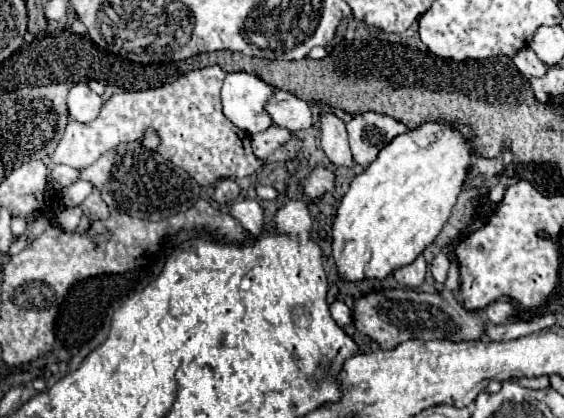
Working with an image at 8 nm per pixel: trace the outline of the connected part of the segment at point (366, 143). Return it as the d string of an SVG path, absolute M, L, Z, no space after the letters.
M366 112L354 116L348 124L348 136L350 136L350 148L356 164L362 168L370 166L378 152L390 144L398 134L406 134L408 128L390 116L382 116L376 112Z

